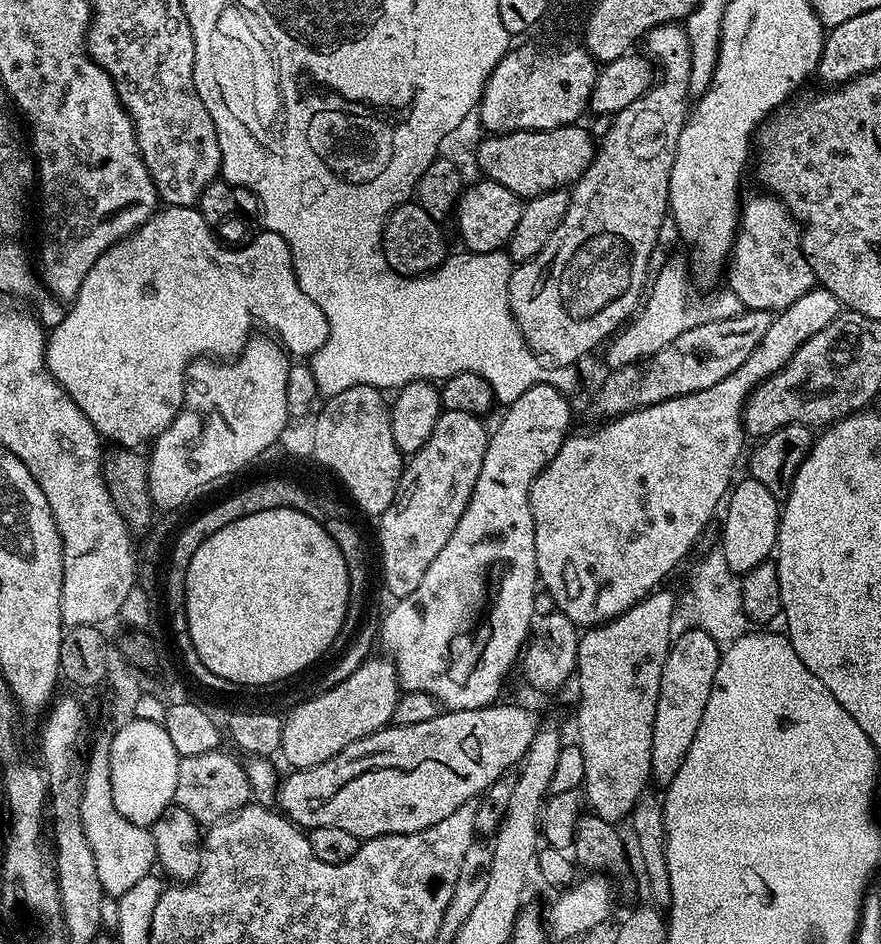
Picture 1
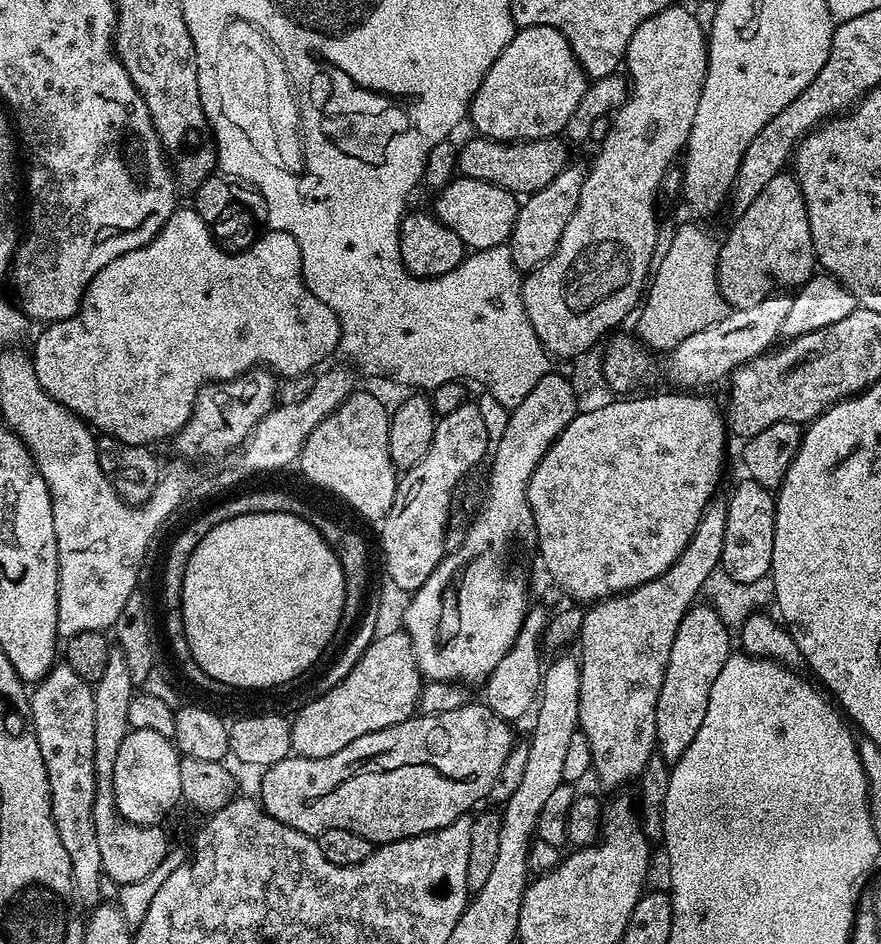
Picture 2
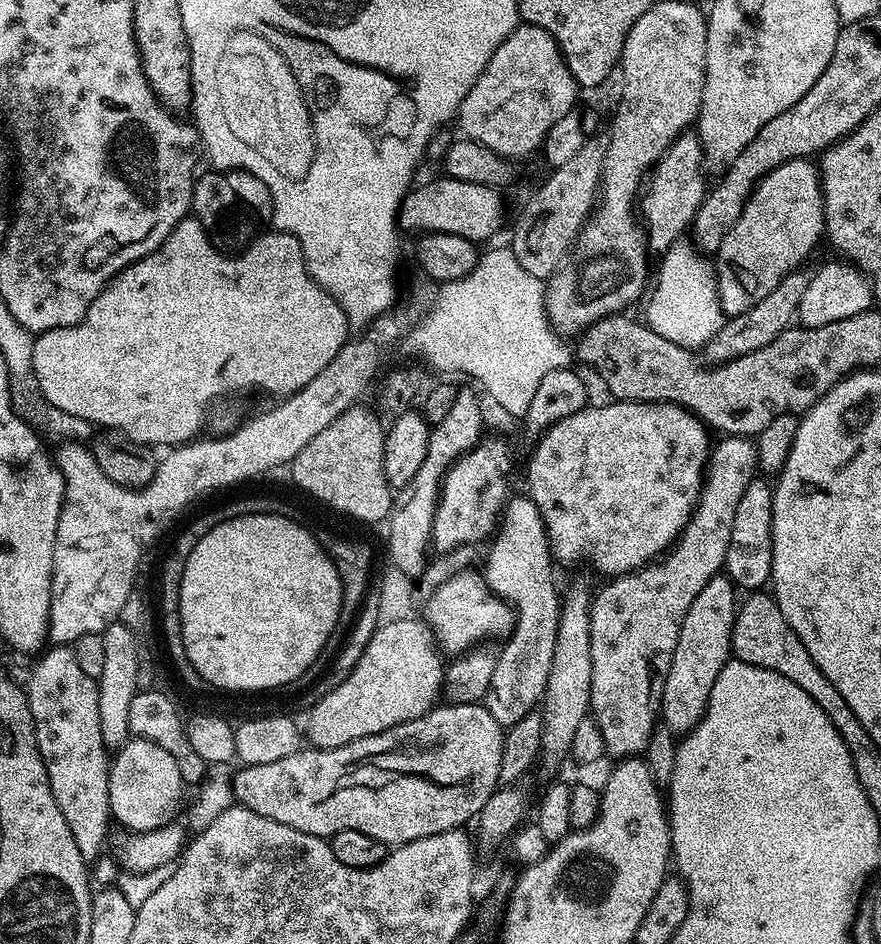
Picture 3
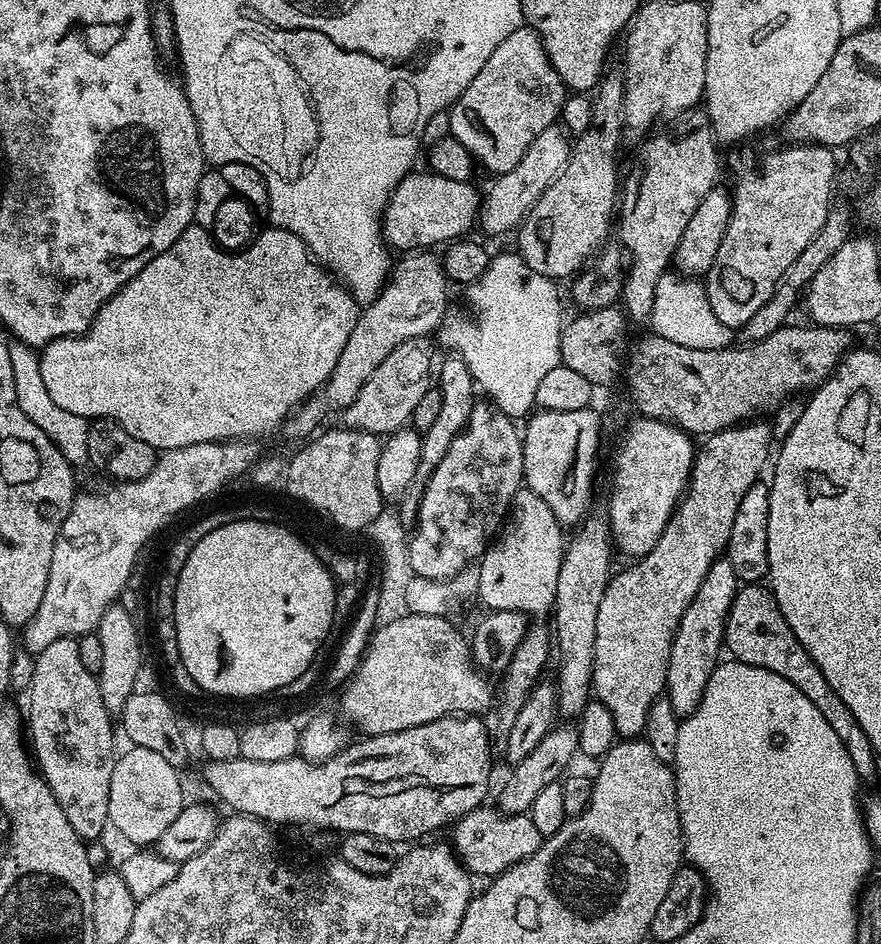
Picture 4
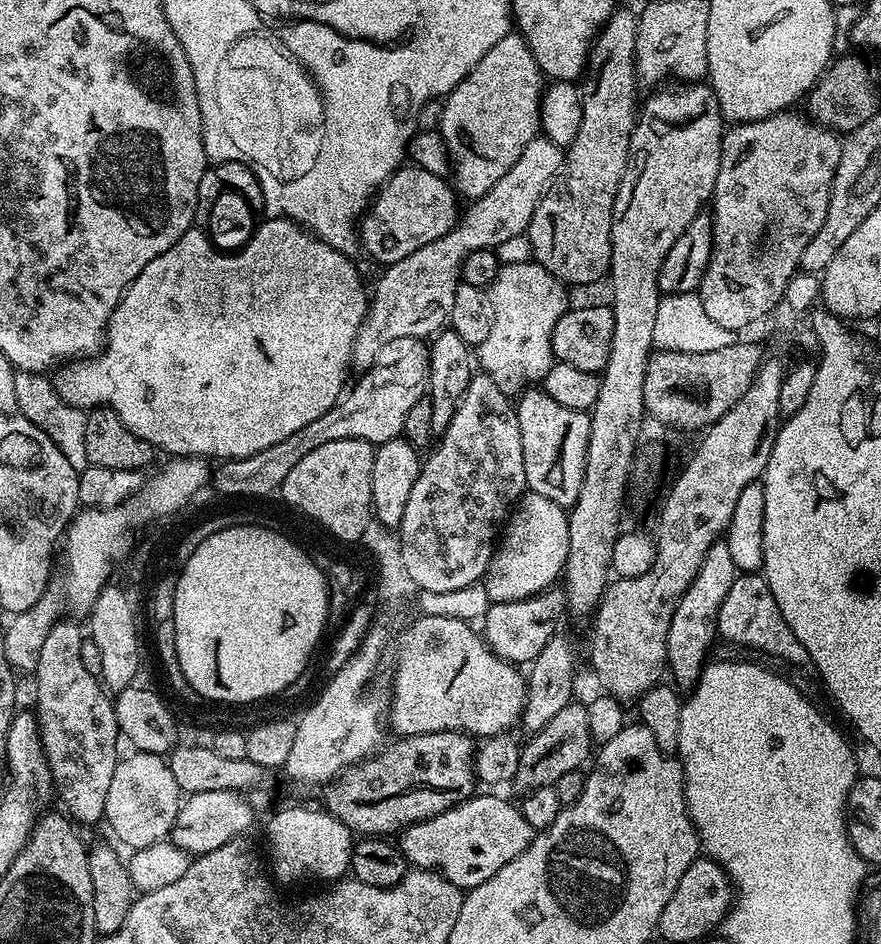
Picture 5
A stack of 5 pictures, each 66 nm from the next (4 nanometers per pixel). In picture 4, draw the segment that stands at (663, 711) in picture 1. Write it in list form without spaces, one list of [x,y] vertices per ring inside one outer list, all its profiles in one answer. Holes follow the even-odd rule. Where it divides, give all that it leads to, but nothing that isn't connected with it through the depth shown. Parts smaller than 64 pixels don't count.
[[[727,558],[716,559],[710,570],[706,570],[706,578],[702,578],[702,586],[698,586],[694,602],[686,606],[686,614],[682,614],[678,630],[672,635],[666,698],[670,706],[674,706],[674,714],[681,718],[692,716],[694,710],[698,710],[706,694],[710,674],[714,674],[717,664],[721,663],[720,650],[722,652],[725,647],[724,630],[727,626],[727,616],[730,614],[737,589],[734,566],[730,566]]]

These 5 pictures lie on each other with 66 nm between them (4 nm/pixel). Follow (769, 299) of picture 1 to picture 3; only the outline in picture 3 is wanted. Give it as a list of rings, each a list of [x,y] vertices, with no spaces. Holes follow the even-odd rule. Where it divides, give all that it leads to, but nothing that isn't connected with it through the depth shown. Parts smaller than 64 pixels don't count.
[[[811,159],[787,160],[760,179],[752,196],[744,204],[738,222],[722,238],[722,246],[714,254],[718,298],[725,317],[731,318],[753,308],[770,290],[805,263],[804,259],[824,236],[824,195],[820,189],[820,169]]]

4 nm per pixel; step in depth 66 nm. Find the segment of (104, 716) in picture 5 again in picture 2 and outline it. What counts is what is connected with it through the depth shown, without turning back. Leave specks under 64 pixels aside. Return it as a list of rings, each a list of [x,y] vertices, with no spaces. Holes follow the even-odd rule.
[[[65,662],[57,663],[42,677],[38,683],[31,689],[30,699],[32,702],[32,721],[34,730],[38,738],[38,746],[42,750],[42,762],[46,762],[46,774],[50,778],[50,798],[52,799],[52,813],[54,814],[54,824],[58,826],[58,836],[62,838],[62,846],[66,849],[66,854],[70,857],[70,870],[72,871],[72,881],[76,891],[77,901],[85,909],[91,910],[101,903],[98,892],[99,880],[104,871],[102,866],[102,854],[98,851],[98,834],[94,832],[94,798],[96,797],[96,775],[94,774],[94,694],[93,685],[88,683],[82,677],[70,668]]]

